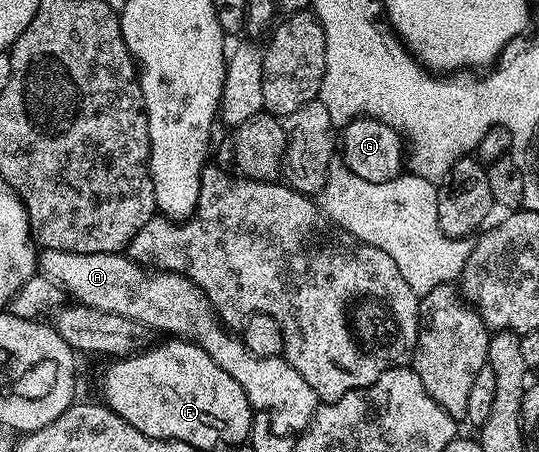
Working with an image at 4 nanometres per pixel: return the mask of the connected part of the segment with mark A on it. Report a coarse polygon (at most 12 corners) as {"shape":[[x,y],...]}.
{"shape":[[115,251],[40,252],[76,302],[198,343],[275,433],[309,428],[319,395],[259,357],[184,275]]}

